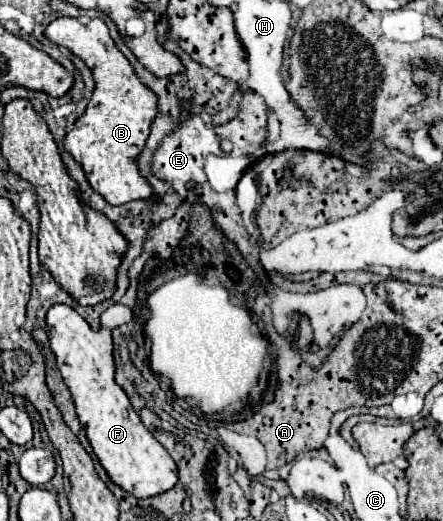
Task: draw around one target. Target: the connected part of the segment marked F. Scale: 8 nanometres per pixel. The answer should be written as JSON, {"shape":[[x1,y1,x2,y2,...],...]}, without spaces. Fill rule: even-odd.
{"shape":[[52,305,46,313,46,329,56,365,70,387,78,419,108,477,126,493,146,499,172,489,178,469,168,451,142,425,124,389,114,381,114,343,110,331,94,331,88,321,68,305]]}

